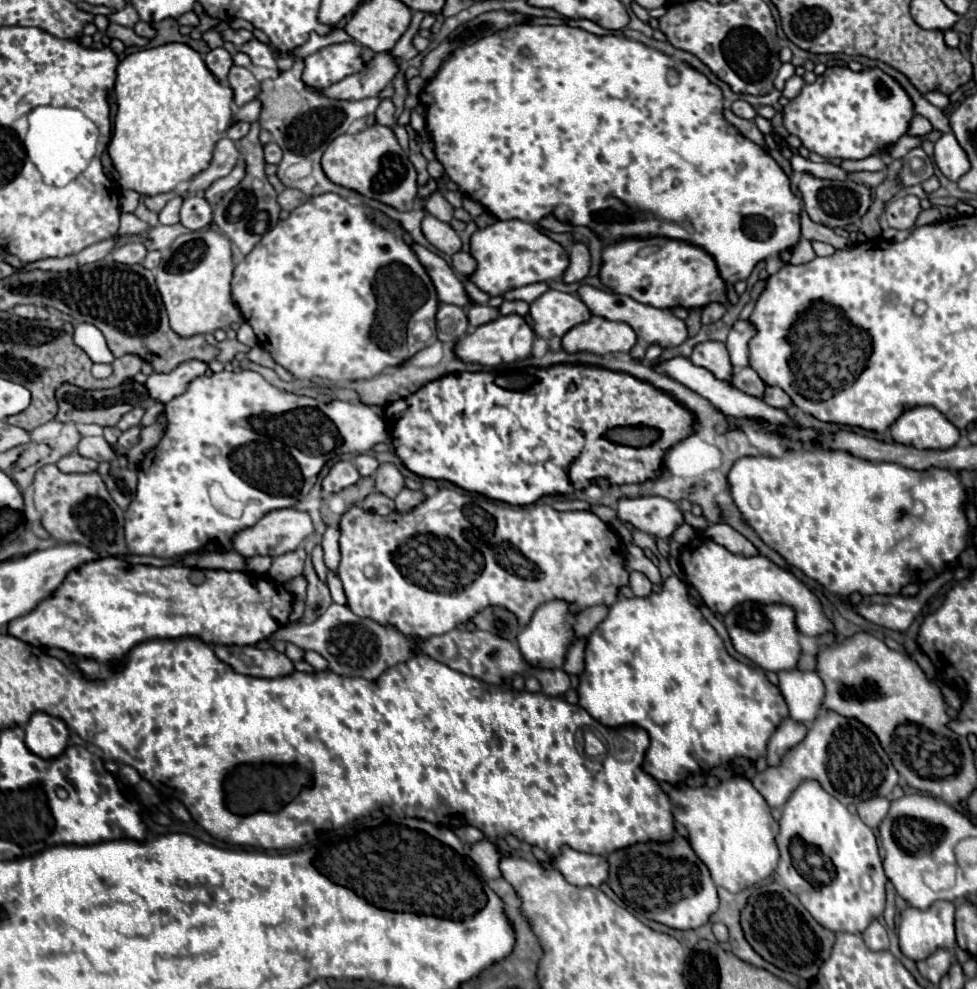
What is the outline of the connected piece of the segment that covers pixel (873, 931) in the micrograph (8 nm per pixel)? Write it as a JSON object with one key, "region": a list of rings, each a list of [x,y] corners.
{"region":[[[873,920],[869,924],[869,928],[861,936],[863,936],[865,944],[869,946],[869,950],[873,950],[873,952],[879,952],[879,950],[887,950],[889,948],[887,932],[885,932],[885,928],[877,920]]]}

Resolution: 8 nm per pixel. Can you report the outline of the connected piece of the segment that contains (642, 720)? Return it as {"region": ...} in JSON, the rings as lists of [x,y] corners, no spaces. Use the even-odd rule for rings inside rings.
{"region":[[[669,576],[659,594],[625,598],[609,608],[607,618],[587,640],[579,704],[605,726],[635,724],[645,728],[651,746],[643,768],[659,782],[671,784],[679,782],[687,772],[703,770],[695,758],[715,758],[715,766],[727,764],[737,756],[755,762],[765,756],[771,734],[789,716],[779,686],[767,680],[763,668],[751,668],[727,652],[723,638],[703,618],[699,608],[687,600],[685,584],[677,576]]]}

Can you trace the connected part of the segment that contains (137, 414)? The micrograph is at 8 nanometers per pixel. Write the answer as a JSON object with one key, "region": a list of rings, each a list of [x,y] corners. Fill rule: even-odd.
{"region":[[[135,408],[133,412],[129,412],[129,414],[125,414],[119,422],[117,422],[117,428],[123,432],[123,430],[127,430],[127,428],[131,428],[131,426],[139,426],[141,424],[141,418],[143,418],[143,408]]]}

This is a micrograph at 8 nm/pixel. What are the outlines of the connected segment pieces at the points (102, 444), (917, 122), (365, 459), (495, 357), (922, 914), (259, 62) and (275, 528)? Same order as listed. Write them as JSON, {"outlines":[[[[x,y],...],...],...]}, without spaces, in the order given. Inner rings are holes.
{"outlines":[[[[93,436],[81,438],[81,442],[77,446],[77,452],[81,456],[97,460],[97,462],[115,462],[117,460],[115,448],[103,436],[99,436],[99,438],[93,438]]],[[[915,114],[913,120],[909,122],[909,136],[917,136],[917,134],[923,134],[923,132],[931,132],[931,124],[927,118],[923,118],[921,114]]],[[[359,454],[353,460],[353,464],[357,466],[357,470],[359,470],[361,476],[371,476],[377,470],[377,466],[379,466],[379,462],[373,456],[369,456],[369,454]]],[[[517,314],[497,316],[495,320],[479,326],[475,332],[457,340],[453,346],[453,354],[465,364],[499,366],[499,364],[509,364],[509,362],[523,360],[523,358],[531,356],[533,338],[535,338],[535,332],[531,330],[531,326],[521,316],[517,316]]],[[[937,902],[927,910],[917,910],[917,908],[907,906],[901,912],[899,946],[901,946],[901,952],[915,962],[925,960],[925,956],[931,956],[937,948],[953,950],[955,948],[955,904],[953,902]]],[[[249,40],[249,42],[245,42],[241,48],[239,48],[241,52],[245,52],[249,58],[251,58],[251,62],[255,64],[255,66],[263,66],[263,68],[277,68],[277,62],[275,62],[275,58],[273,58],[273,54],[271,54],[271,50],[263,44],[263,42],[259,42],[259,40]]],[[[281,508],[265,514],[255,526],[239,532],[233,538],[233,548],[243,556],[281,556],[285,552],[295,550],[309,534],[313,534],[313,522],[307,512],[295,508]]]]}

